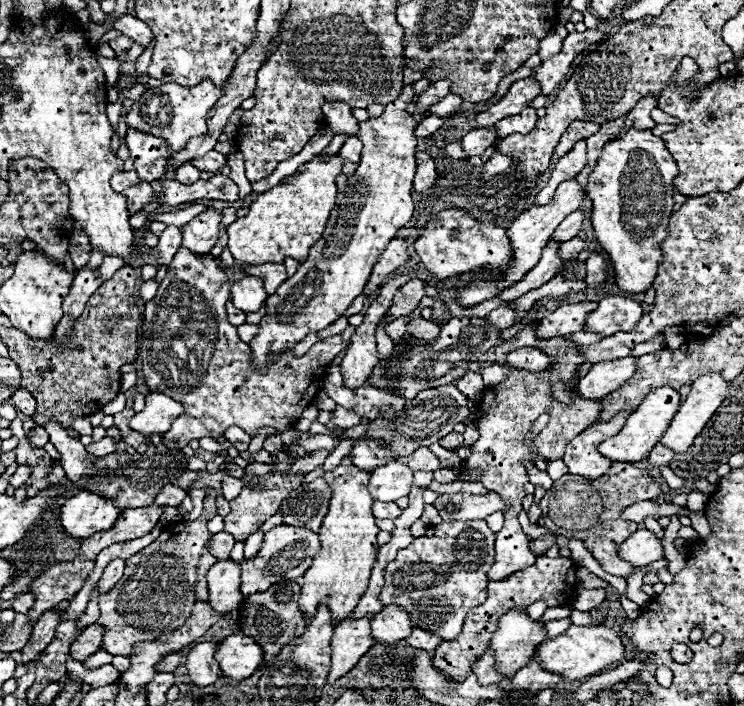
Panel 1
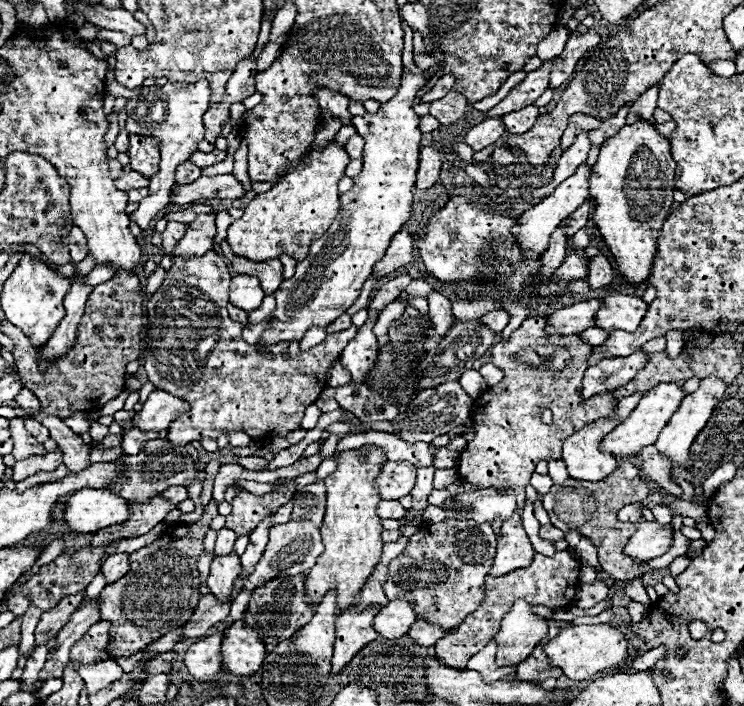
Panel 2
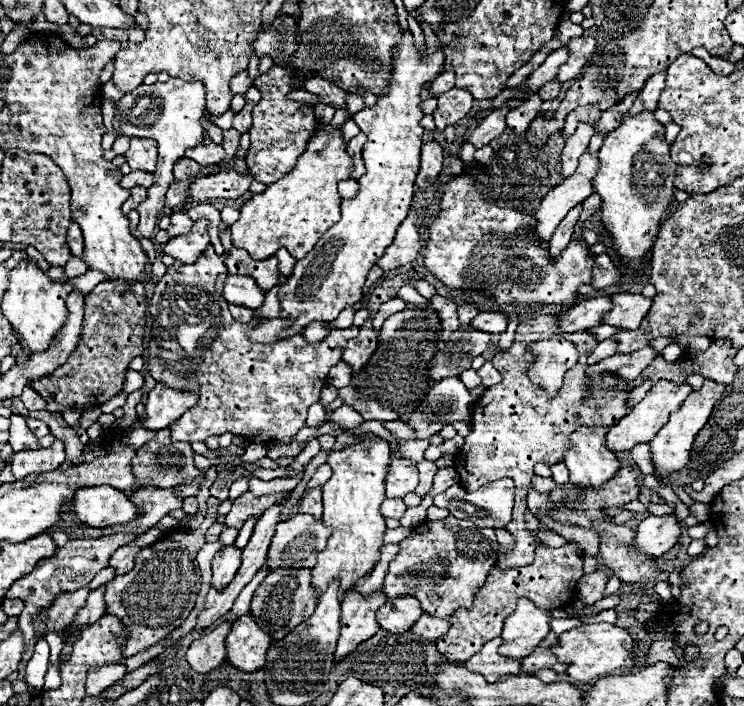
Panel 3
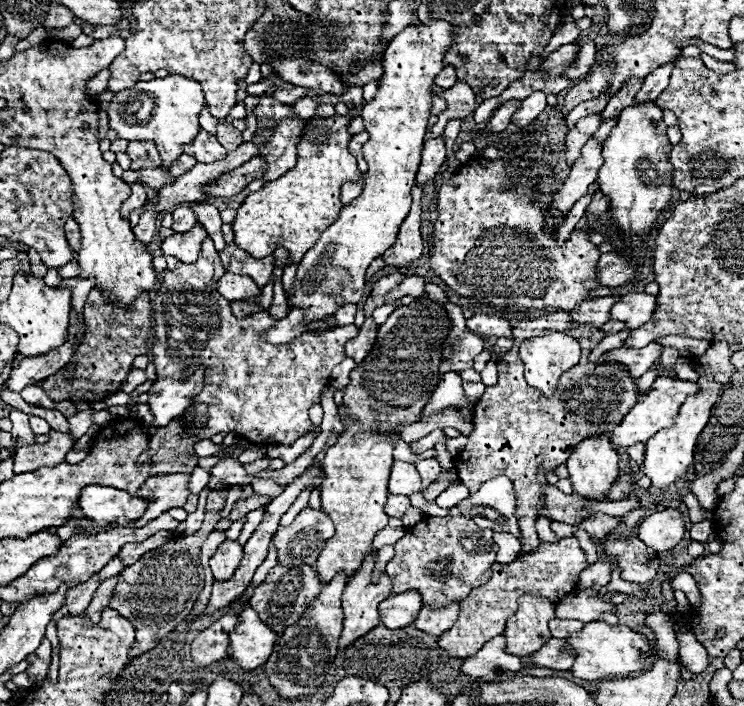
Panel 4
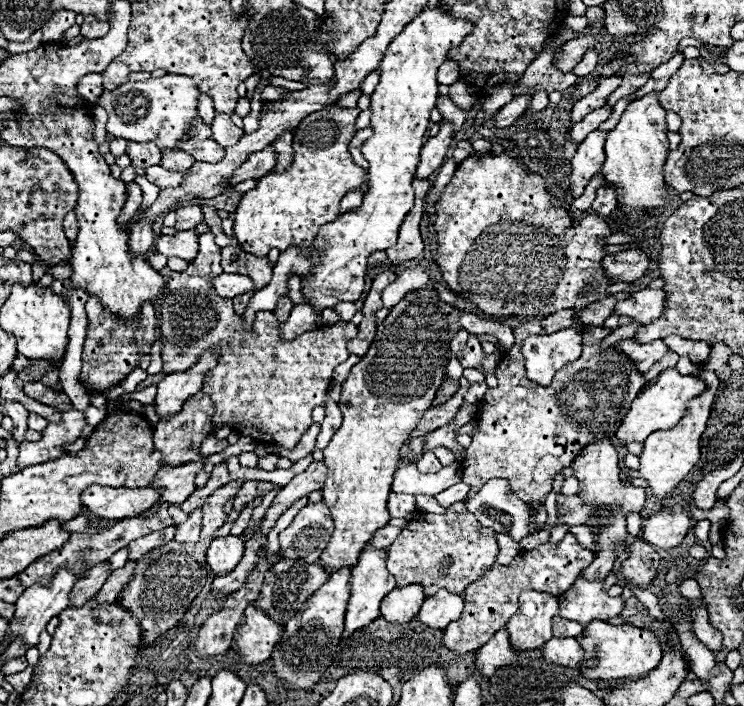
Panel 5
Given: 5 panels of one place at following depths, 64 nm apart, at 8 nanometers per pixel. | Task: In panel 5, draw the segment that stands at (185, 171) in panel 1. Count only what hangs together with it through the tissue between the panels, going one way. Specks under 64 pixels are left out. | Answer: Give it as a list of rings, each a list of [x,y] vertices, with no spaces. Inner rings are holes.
[[[176,150],[176,152],[166,152],[160,164],[162,164],[164,168],[176,168],[178,172],[184,172],[184,168],[190,168],[194,162],[196,162],[194,156],[190,156],[188,152]]]

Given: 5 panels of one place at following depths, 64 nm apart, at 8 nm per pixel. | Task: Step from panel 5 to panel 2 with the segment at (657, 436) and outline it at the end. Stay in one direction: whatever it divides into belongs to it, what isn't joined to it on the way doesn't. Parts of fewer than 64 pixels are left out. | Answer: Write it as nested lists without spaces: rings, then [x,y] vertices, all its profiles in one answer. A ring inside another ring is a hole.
[[[716,376],[702,378],[702,380],[700,380],[698,390],[696,390],[696,392],[692,392],[692,394],[688,394],[688,396],[682,400],[680,408],[672,414],[670,422],[662,428],[662,432],[660,432],[660,436],[658,436],[658,440],[656,440],[656,444],[654,444],[654,446],[656,446],[662,454],[670,456],[670,458],[672,458],[672,462],[682,464],[682,462],[688,458],[690,444],[694,442],[696,434],[698,434],[698,432],[706,426],[706,422],[708,422],[708,418],[712,416],[712,412],[714,412],[716,404],[722,400],[722,396],[724,396],[726,388],[728,388],[728,384],[724,384],[724,382],[722,382],[720,378],[716,378]]]

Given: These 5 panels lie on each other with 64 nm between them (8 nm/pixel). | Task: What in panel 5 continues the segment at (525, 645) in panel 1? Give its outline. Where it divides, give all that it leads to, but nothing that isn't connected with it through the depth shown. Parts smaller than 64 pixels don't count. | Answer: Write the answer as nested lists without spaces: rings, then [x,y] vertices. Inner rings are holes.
[[[522,592],[520,608],[508,620],[510,644],[516,652],[536,650],[552,638],[552,618],[558,616],[558,598],[546,592]]]

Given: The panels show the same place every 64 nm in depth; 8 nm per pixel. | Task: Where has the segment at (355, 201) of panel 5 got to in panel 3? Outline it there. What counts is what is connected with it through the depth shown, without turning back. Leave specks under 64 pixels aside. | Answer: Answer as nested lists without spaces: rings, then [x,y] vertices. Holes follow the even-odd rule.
[[[352,178],[342,180],[342,182],[338,184],[338,192],[340,192],[342,198],[350,198],[350,196],[354,196],[354,194],[358,192],[358,182],[352,180]]]

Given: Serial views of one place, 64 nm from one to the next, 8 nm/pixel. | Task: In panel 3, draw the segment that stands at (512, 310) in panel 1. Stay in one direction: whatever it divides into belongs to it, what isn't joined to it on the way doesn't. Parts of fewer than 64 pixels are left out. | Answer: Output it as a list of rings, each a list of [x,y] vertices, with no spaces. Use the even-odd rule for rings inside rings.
[[[480,312],[472,320],[474,328],[484,330],[484,332],[492,332],[492,334],[506,332],[506,324],[508,324],[508,316],[502,312]]]

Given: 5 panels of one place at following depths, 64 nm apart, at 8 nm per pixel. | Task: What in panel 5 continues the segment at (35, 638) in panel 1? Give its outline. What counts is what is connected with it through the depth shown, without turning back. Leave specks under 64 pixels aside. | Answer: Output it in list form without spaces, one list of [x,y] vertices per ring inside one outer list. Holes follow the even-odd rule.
[[[102,562],[102,564],[96,564],[86,578],[78,580],[74,586],[72,586],[72,604],[70,608],[82,608],[90,598],[94,598],[98,594],[98,590],[102,588],[102,584],[106,582],[108,578],[108,562]]]

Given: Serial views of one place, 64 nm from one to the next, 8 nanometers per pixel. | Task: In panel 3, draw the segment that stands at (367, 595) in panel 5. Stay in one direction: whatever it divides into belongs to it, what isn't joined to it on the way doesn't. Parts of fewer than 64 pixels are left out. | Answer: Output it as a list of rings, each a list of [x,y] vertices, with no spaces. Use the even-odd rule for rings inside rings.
[[[352,590],[342,600],[342,612],[340,612],[340,638],[334,652],[334,660],[340,662],[348,652],[354,652],[368,636],[376,634],[380,630],[376,622],[376,608],[384,604],[386,594],[374,594],[370,598],[362,596],[358,590]]]

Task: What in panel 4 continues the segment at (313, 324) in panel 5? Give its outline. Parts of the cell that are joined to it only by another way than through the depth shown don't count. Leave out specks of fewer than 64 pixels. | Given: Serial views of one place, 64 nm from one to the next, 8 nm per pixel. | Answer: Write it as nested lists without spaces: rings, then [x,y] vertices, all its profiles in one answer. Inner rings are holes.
[[[292,308],[286,318],[276,320],[274,326],[268,328],[268,332],[264,332],[264,338],[268,338],[270,344],[290,342],[292,338],[296,338],[308,330],[308,324],[304,324],[302,318],[304,318],[304,312],[298,308]]]

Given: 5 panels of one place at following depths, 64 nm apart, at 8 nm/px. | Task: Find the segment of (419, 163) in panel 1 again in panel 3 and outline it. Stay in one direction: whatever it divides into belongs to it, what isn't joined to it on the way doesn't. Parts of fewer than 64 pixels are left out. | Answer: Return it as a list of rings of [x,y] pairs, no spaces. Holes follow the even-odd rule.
[[[428,142],[422,146],[422,160],[420,160],[420,170],[416,176],[416,186],[418,188],[428,188],[430,184],[434,184],[434,180],[438,178],[440,170],[442,170],[442,146],[438,142]]]

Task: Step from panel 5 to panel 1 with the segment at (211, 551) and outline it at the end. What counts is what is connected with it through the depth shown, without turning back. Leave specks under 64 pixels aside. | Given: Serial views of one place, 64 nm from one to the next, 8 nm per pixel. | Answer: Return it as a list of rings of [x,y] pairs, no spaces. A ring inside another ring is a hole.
[[[232,560],[216,562],[208,574],[208,602],[222,618],[230,618],[230,612],[244,600],[240,594],[240,566]]]

